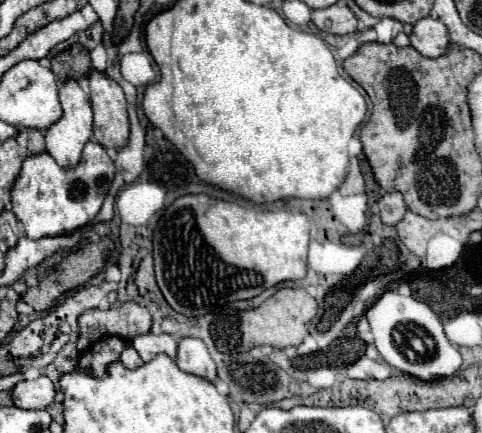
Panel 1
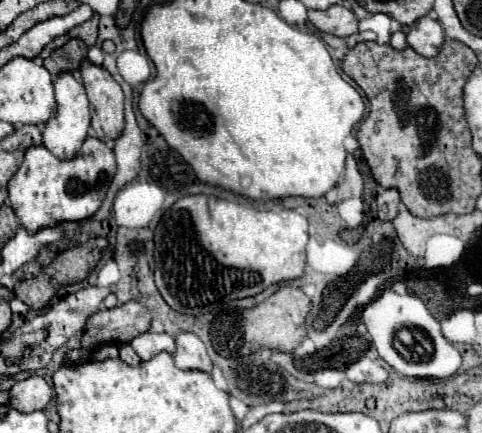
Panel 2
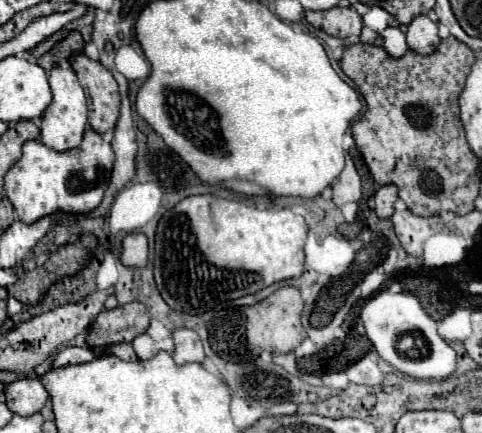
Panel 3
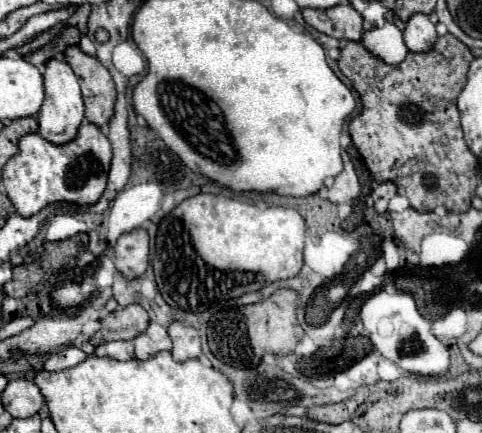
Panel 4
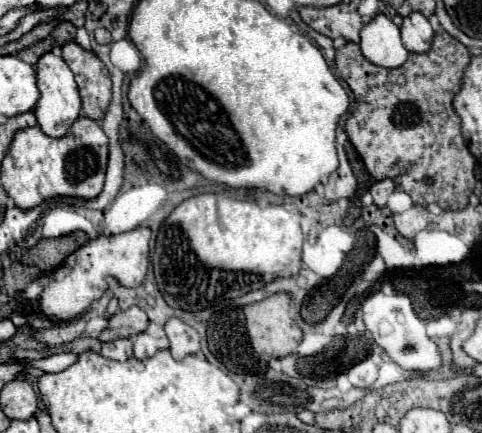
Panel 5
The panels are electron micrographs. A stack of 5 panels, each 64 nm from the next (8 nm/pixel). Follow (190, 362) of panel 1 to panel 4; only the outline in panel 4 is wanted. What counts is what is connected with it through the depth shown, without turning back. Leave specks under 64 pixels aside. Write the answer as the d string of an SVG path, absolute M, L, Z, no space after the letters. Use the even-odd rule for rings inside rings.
M174 322L168 328L168 334L170 334L172 342L174 342L172 356L174 356L176 362L184 362L184 360L190 360L190 358L200 358L200 354L202 354L200 334L194 328Z

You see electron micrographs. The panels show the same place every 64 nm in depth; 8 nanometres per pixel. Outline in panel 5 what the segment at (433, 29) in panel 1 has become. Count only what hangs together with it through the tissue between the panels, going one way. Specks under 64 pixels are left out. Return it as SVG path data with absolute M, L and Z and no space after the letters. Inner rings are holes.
M412 12L410 16L406 16L400 32L408 52L428 52L434 38L434 30L428 18L422 16L420 12Z

